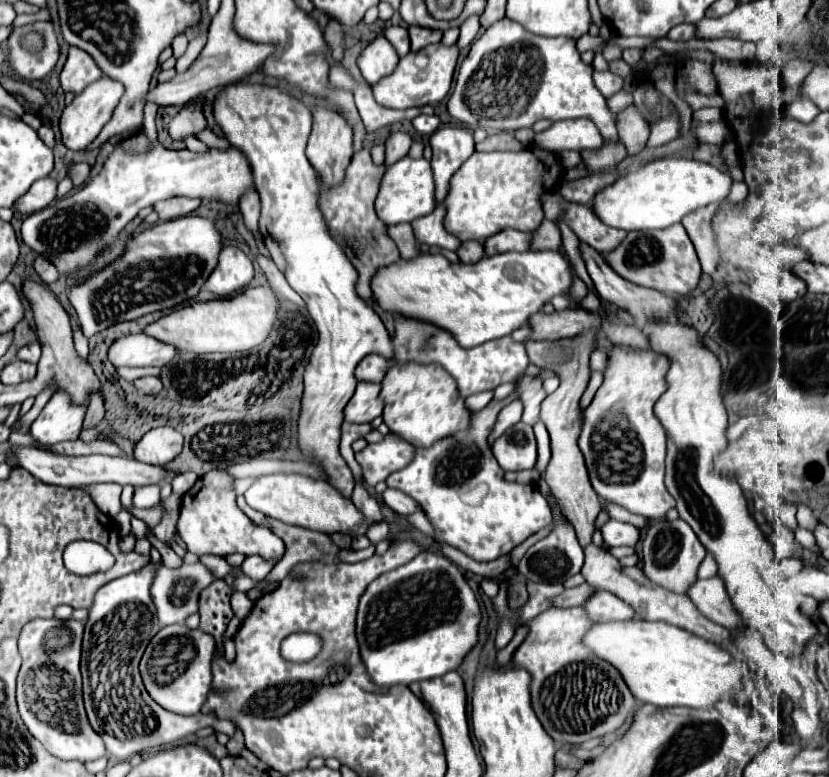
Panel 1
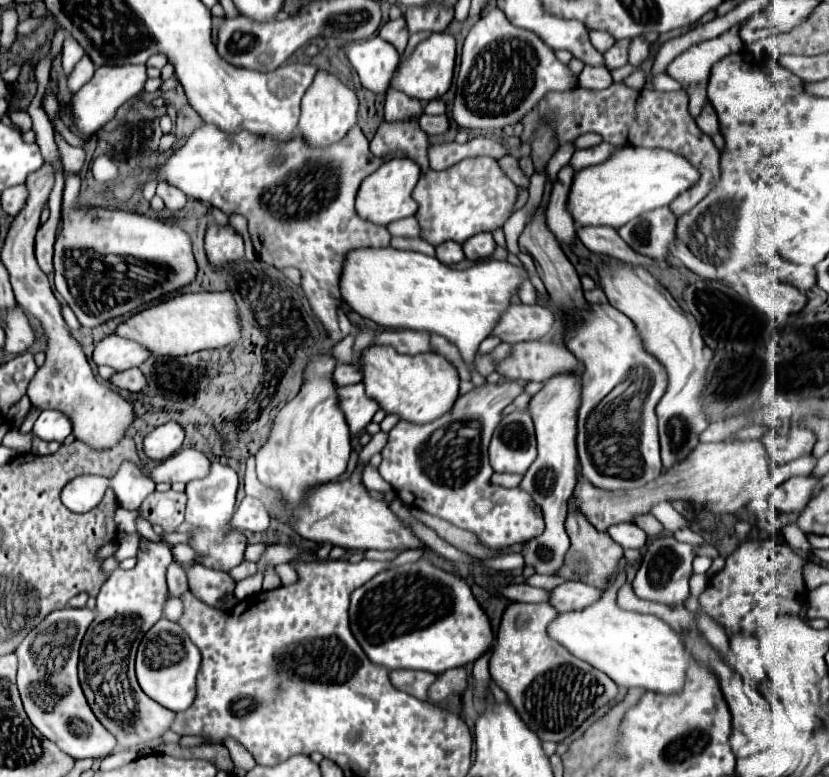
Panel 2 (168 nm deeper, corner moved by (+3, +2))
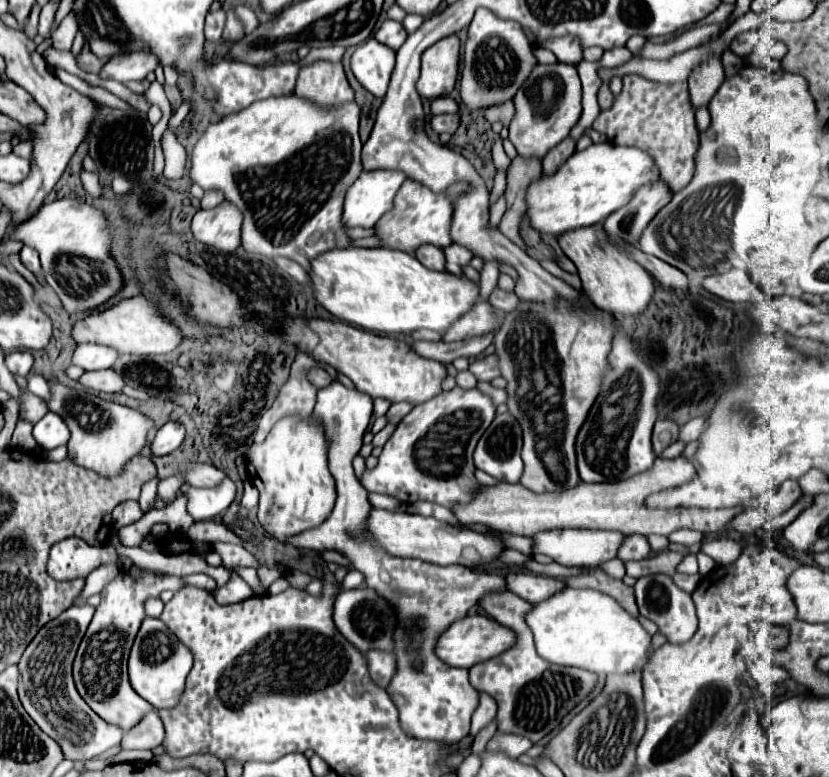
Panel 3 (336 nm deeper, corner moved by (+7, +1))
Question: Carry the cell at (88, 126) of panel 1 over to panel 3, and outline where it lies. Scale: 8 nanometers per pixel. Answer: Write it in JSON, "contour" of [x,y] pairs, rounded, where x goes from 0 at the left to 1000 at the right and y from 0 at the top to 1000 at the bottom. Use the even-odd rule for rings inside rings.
{"contour":[[[159,67],[133,75],[125,88],[121,90],[123,103],[140,103],[140,106],[159,106],[174,103],[186,88],[191,85],[191,75],[181,67]]]}

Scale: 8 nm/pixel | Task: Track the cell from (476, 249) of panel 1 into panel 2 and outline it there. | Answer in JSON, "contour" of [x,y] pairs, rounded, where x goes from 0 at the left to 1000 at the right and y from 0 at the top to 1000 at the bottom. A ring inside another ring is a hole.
{"contour":[[[538,310],[538,313],[531,313],[526,318],[526,333],[536,341],[548,341],[548,338],[555,338],[560,333],[560,326],[557,326],[557,315],[548,313],[548,310]]]}

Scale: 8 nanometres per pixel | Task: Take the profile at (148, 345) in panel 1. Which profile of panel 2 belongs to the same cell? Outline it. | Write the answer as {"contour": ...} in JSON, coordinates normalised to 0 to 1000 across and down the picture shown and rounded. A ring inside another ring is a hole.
{"contour":[[[130,431],[116,444],[111,465],[116,470],[130,470],[138,477],[152,477],[152,475],[166,472],[171,465],[176,465],[179,457],[181,457],[181,452],[169,449],[166,441]]]}

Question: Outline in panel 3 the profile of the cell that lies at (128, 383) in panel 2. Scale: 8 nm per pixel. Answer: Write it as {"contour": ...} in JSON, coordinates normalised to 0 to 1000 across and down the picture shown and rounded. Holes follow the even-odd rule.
{"contour":[[[118,476],[118,479],[104,479],[97,486],[97,494],[101,494],[109,502],[116,505],[147,505],[150,499],[150,486],[140,476]]]}

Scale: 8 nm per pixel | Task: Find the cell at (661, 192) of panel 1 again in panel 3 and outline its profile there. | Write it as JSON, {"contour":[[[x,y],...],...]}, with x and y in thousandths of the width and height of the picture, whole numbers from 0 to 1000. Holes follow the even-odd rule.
{"contour":[[[736,183],[714,185],[702,196],[692,196],[668,227],[654,227],[637,242],[637,281],[649,299],[676,304],[702,291],[729,286],[741,270],[755,265],[774,239],[794,232],[794,214],[777,193],[741,188]]]}

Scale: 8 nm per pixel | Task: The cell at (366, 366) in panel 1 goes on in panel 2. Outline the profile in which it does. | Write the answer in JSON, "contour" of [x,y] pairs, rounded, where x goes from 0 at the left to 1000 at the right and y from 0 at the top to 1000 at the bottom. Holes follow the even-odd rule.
{"contour":[[[425,467],[425,470],[405,470],[403,480],[400,480],[400,490],[405,498],[413,498],[413,495],[425,495],[425,493],[434,493],[437,490],[437,477],[434,477],[434,470],[432,467]]]}

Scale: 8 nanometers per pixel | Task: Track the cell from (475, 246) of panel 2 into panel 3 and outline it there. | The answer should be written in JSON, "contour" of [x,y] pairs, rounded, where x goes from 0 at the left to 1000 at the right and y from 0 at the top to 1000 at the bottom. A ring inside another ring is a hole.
{"contour":[[[545,314],[545,317],[536,319],[536,327],[538,327],[538,347],[543,347],[545,353],[552,353],[552,355],[557,355],[557,342],[562,342],[572,329],[557,314]]]}

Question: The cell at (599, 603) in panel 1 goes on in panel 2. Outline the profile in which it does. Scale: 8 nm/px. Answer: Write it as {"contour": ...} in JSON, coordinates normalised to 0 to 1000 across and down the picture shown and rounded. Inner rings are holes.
{"contour":[[[683,748],[673,755],[668,755],[663,761],[663,779],[673,786],[695,786],[695,784],[704,784],[707,779],[717,776],[721,768],[726,766],[726,761],[717,758],[714,753],[700,750],[700,748]]]}

